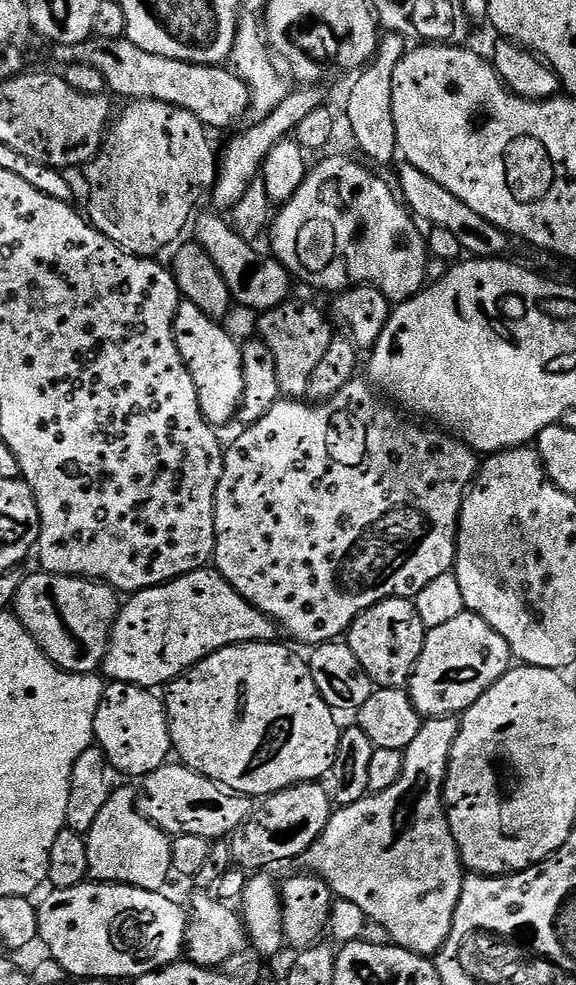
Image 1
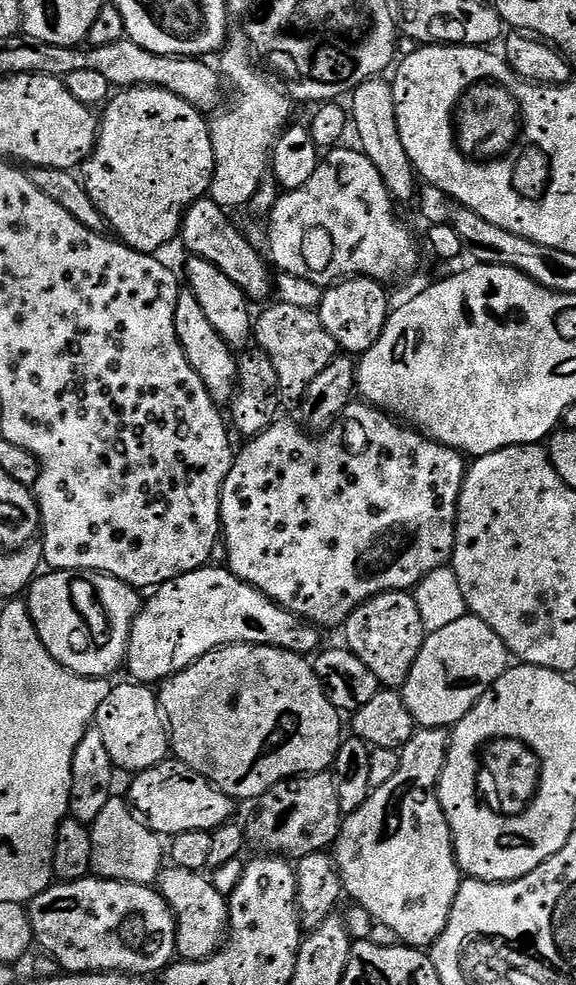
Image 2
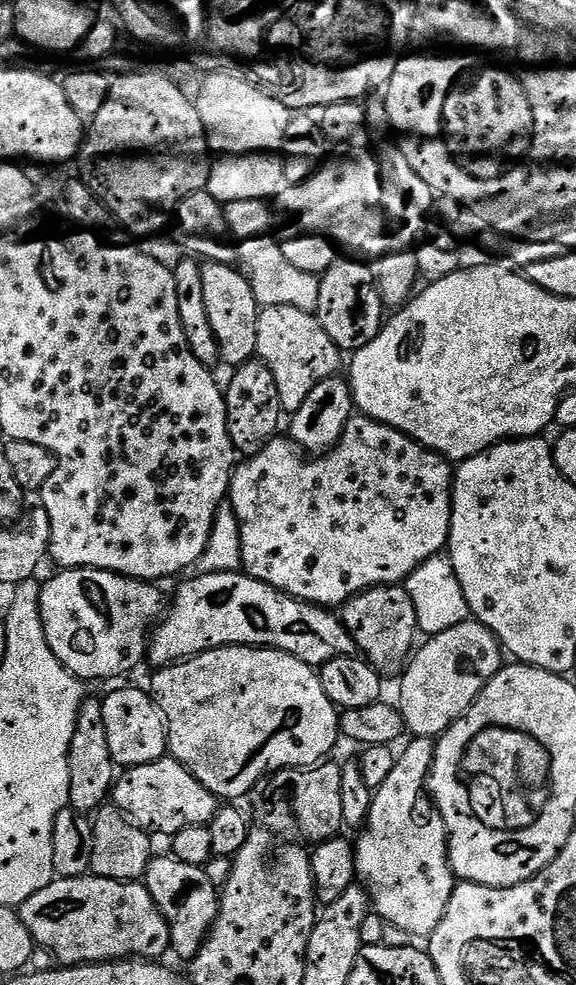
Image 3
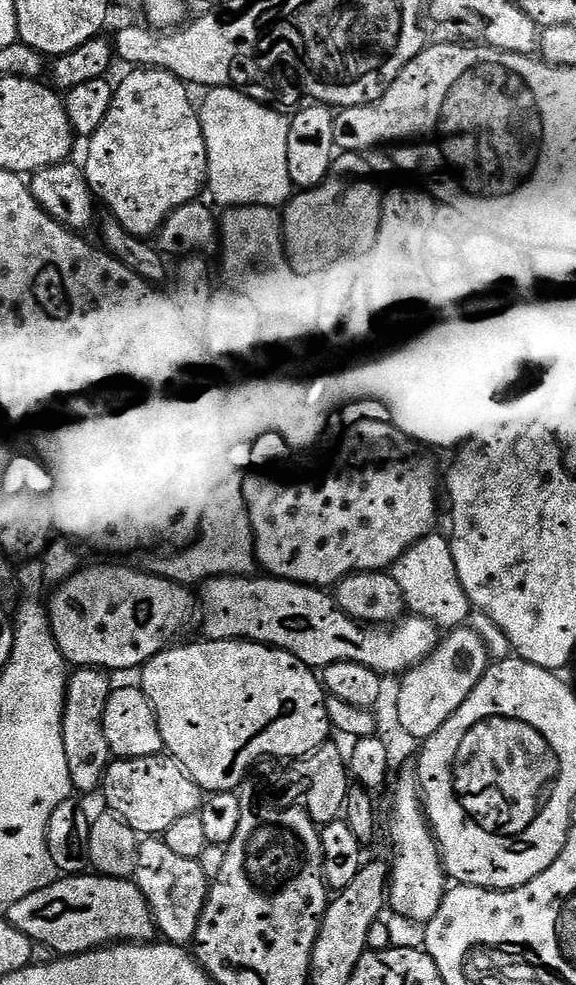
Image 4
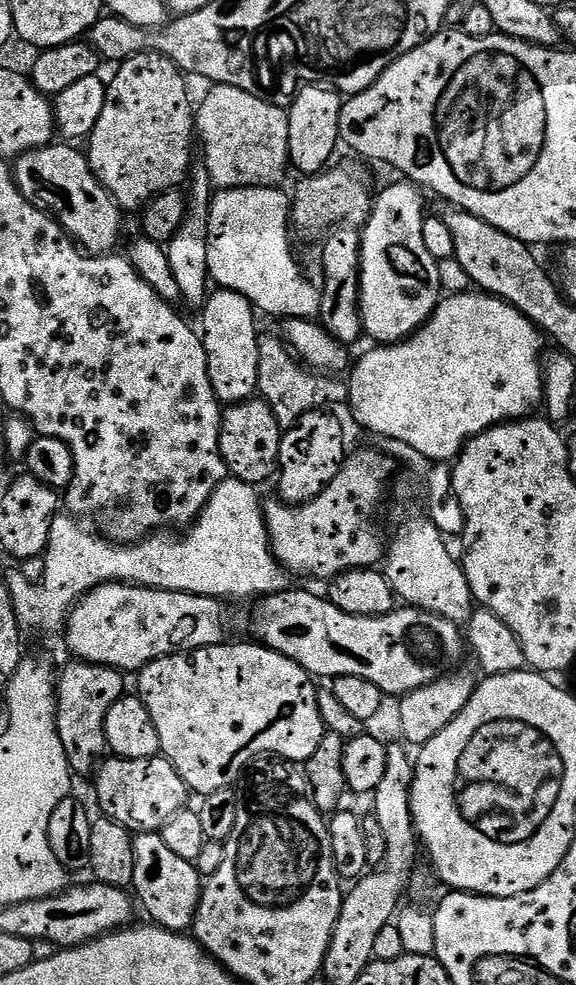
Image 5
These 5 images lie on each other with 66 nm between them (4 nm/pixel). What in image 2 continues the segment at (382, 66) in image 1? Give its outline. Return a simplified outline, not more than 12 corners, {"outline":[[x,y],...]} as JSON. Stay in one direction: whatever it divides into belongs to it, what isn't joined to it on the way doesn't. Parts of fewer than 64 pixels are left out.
{"outline":[[387,79],[351,93],[352,124],[397,205],[418,196]]}

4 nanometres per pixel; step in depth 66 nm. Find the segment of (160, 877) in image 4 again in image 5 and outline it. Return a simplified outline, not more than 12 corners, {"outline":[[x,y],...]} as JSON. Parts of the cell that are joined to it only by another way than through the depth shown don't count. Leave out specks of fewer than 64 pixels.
{"outline":[[141,832],[131,891],[153,925],[187,933],[202,877]]}

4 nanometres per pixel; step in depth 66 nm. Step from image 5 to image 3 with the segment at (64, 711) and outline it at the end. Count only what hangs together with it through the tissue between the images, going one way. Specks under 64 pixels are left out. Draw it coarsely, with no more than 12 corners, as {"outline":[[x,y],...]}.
{"outline":[[99,699],[80,708],[68,755],[76,812],[112,795],[118,766]]}

